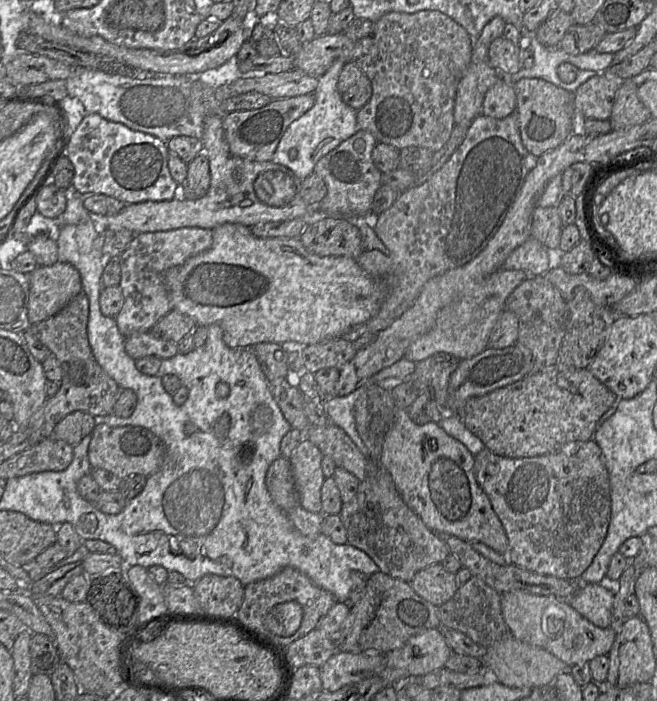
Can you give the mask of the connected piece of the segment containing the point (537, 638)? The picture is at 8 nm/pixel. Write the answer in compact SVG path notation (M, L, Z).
M507 591L501 593L501 609L510 634L522 642L545 649L568 667L589 662L599 655L608 655L616 638L611 626L595 626L580 615L567 599L525 591Z

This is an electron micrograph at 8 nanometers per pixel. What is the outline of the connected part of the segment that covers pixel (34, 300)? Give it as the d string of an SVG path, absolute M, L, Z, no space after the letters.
M58 261L51 266L37 266L28 276L31 324L54 316L82 291L79 271L69 263Z

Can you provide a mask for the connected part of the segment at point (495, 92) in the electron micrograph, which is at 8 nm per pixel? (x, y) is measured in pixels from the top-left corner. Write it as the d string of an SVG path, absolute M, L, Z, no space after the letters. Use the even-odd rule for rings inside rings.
M501 77L486 93L482 114L502 119L516 111L517 97L514 84L509 77Z

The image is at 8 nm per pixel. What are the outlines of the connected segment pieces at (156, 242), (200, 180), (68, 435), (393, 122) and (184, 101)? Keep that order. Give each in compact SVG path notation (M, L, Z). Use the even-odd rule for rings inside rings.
M200 227L143 232L135 235L118 258L121 267L119 287L124 296L124 304L114 318L123 337L126 338L136 332L149 331L163 316L173 310L165 285L166 272L209 249L212 241L212 229Z
M203 152L188 163L188 172L184 183L180 185L182 198L196 200L206 195L211 182L209 159Z
M75 411L57 423L50 437L74 446L80 443L84 437L91 435L96 425L92 415L87 412Z
M436 10L416 13L389 12L376 23L374 32L355 43L349 61L354 62L372 84L370 100L356 113L359 130L370 132L378 141L402 149L423 147L433 152L449 140L454 121L458 85L472 62L473 38L452 18Z
M85 67L74 68L66 79L68 96L78 98L87 114L97 113L107 120L154 135L165 142L176 136L201 139L205 118L212 113L221 114L221 103L230 98L227 85L215 89L202 83L197 76L149 74L135 78Z

